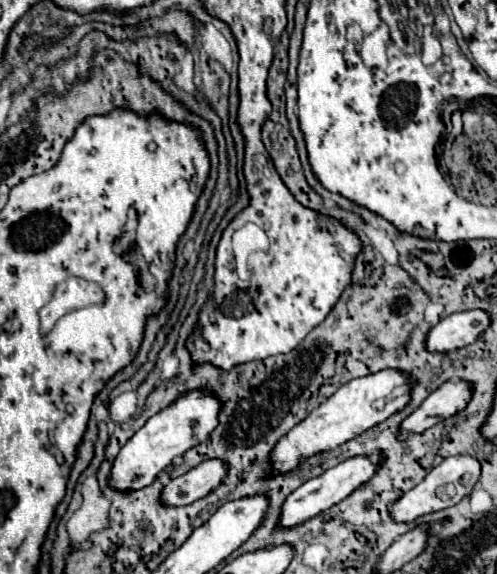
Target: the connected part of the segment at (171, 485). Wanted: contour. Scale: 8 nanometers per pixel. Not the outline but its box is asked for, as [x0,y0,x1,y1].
[160,460,226,506]

